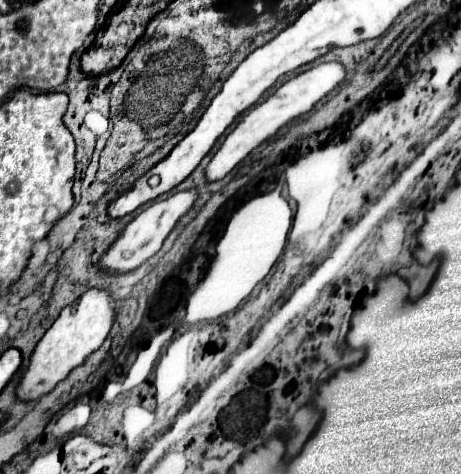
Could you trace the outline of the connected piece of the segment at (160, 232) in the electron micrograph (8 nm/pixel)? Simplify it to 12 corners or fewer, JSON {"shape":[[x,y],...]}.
{"shape":[[198,189],[154,201],[100,265],[126,273],[156,255]]}

